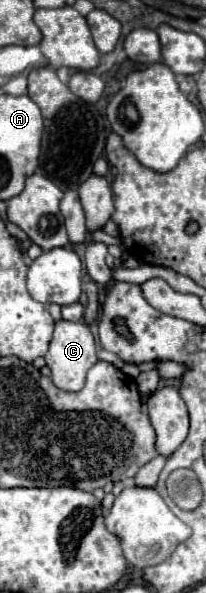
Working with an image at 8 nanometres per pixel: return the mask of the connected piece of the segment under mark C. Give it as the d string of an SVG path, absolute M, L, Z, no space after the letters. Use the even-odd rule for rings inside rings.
M58 320L54 328L54 336L50 340L48 352L46 352L46 366L50 368L50 378L60 390L76 392L84 386L86 372L98 362L96 358L96 342L90 332L90 328L84 322L68 322L68 320Z

